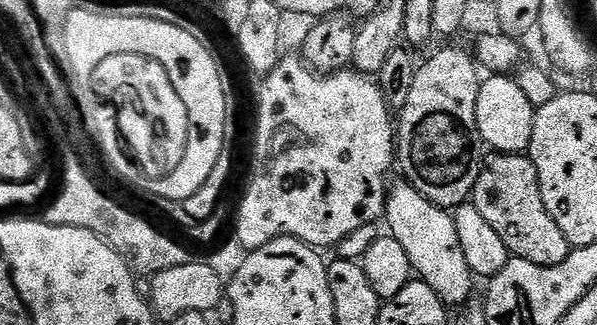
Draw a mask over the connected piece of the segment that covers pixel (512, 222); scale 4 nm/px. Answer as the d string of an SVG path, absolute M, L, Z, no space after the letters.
M492 153L483 160L480 176L474 185L470 202L486 217L490 225L494 225L494 233L502 237L509 256L526 261L534 261L534 265L558 265L566 261L569 253L568 242L554 222L554 217L546 213L546 205L542 205L542 189L538 185L538 173L534 169L531 158L527 154L502 155Z

